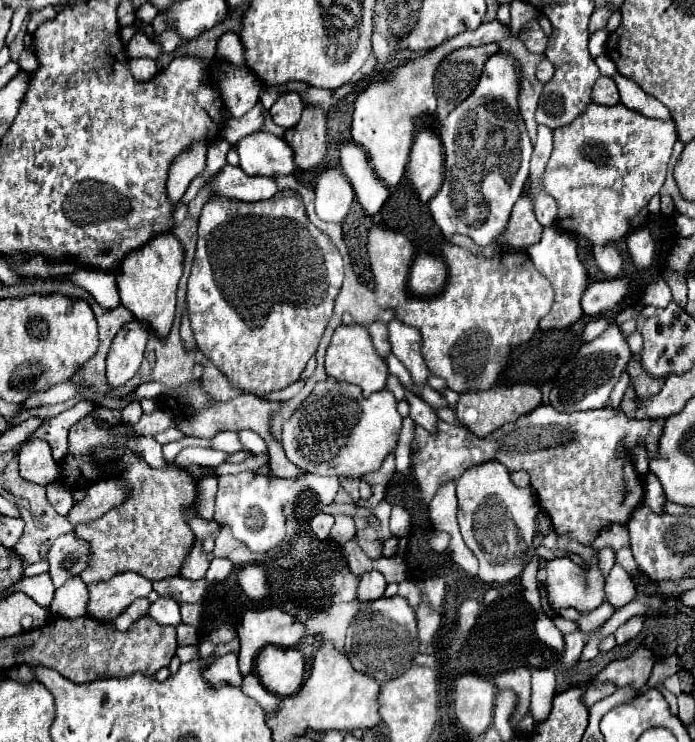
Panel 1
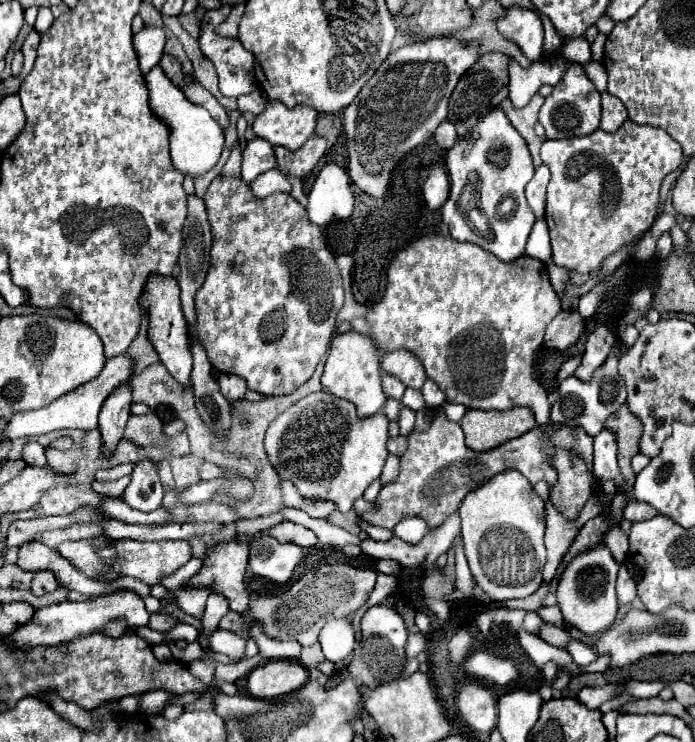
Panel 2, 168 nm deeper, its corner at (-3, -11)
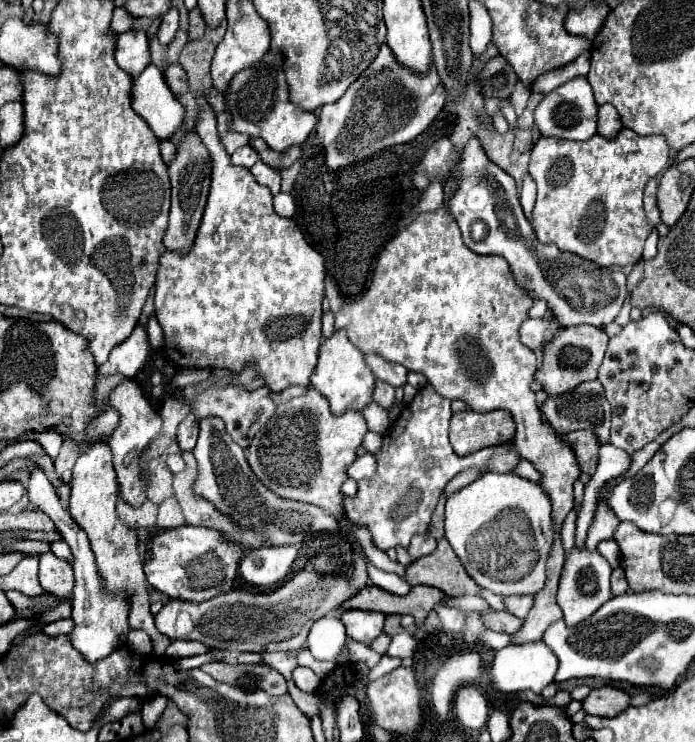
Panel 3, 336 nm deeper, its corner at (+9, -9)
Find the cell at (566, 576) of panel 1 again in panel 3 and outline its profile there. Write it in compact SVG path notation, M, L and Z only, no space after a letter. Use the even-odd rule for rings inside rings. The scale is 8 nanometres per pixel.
M572 549L570 557L564 565L558 595L556 595L556 601L564 613L566 625L578 625L580 621L588 619L610 597L612 597L612 593L610 593L610 565L608 565L608 561L604 561L604 557L600 557L600 553L596 553L596 551Z

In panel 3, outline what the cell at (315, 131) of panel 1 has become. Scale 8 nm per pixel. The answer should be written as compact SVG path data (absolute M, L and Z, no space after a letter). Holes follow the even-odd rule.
M250 139L250 145L258 151L260 159L262 159L266 165L274 167L274 169L286 169L286 167L290 167L290 165L300 157L300 147L290 147L288 151L278 153L278 151L270 149L270 147L266 145L266 141L262 141L262 139Z

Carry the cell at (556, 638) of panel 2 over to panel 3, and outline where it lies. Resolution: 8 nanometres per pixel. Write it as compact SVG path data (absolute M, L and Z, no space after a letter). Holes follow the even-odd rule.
M486 609L486 611L478 611L482 623L490 629L490 631L502 631L502 633L516 633L516 629L520 629L522 619L506 613L506 611L494 611L494 609Z

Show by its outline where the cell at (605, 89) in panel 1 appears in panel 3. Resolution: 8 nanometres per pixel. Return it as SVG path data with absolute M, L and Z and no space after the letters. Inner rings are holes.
M600 105L598 109L598 133L602 133L606 139L612 139L622 129L622 119L618 111L612 105Z

